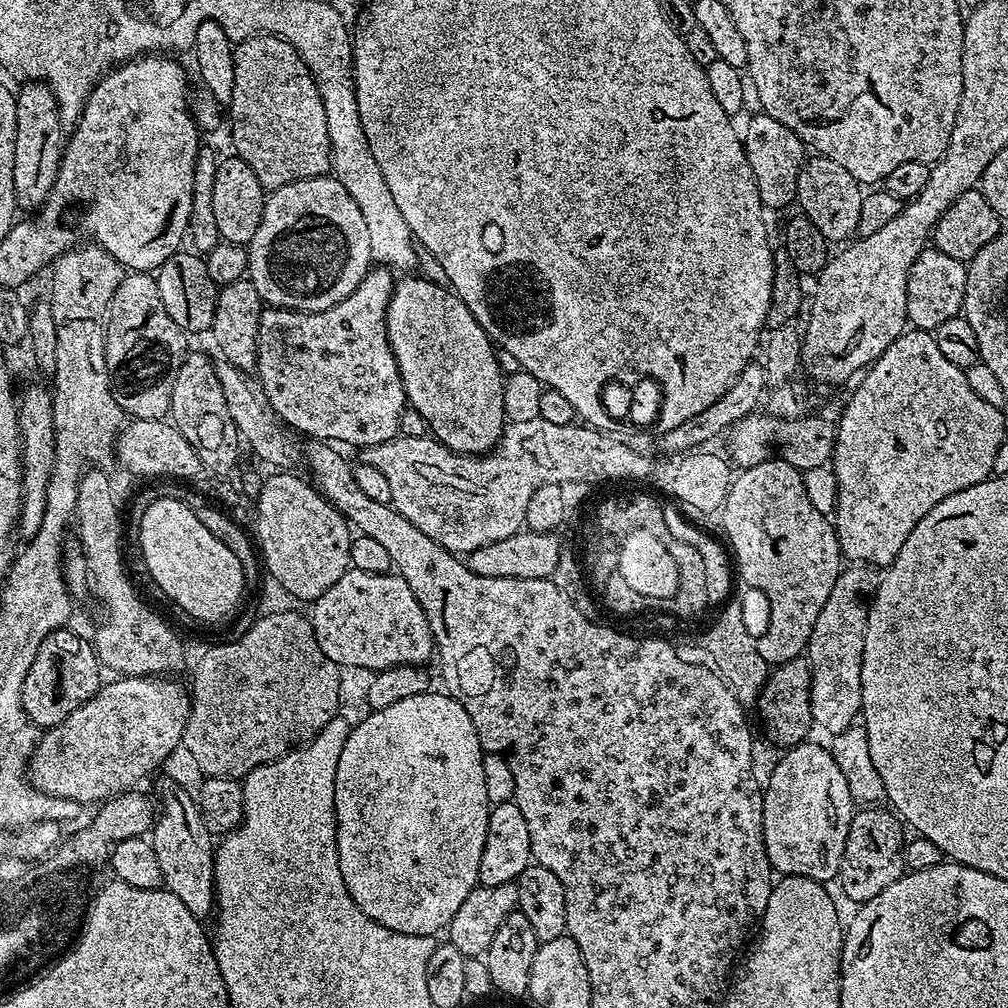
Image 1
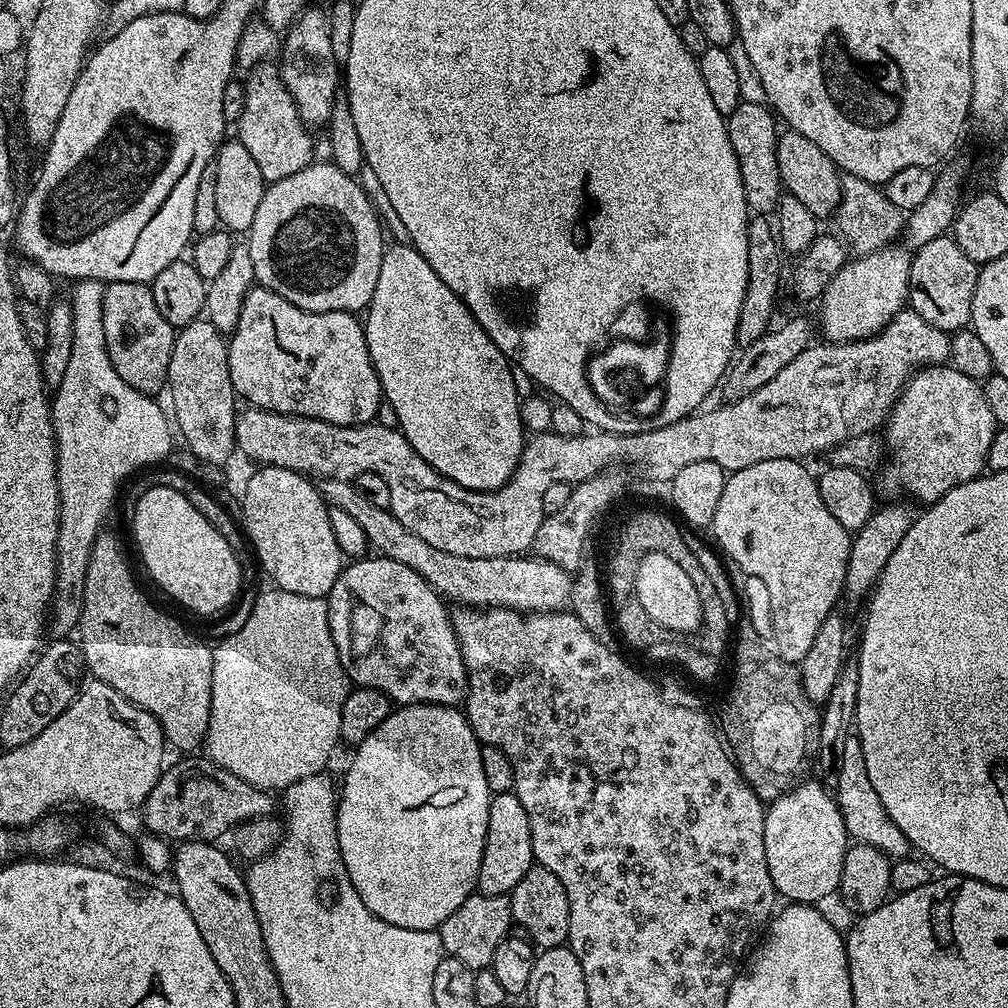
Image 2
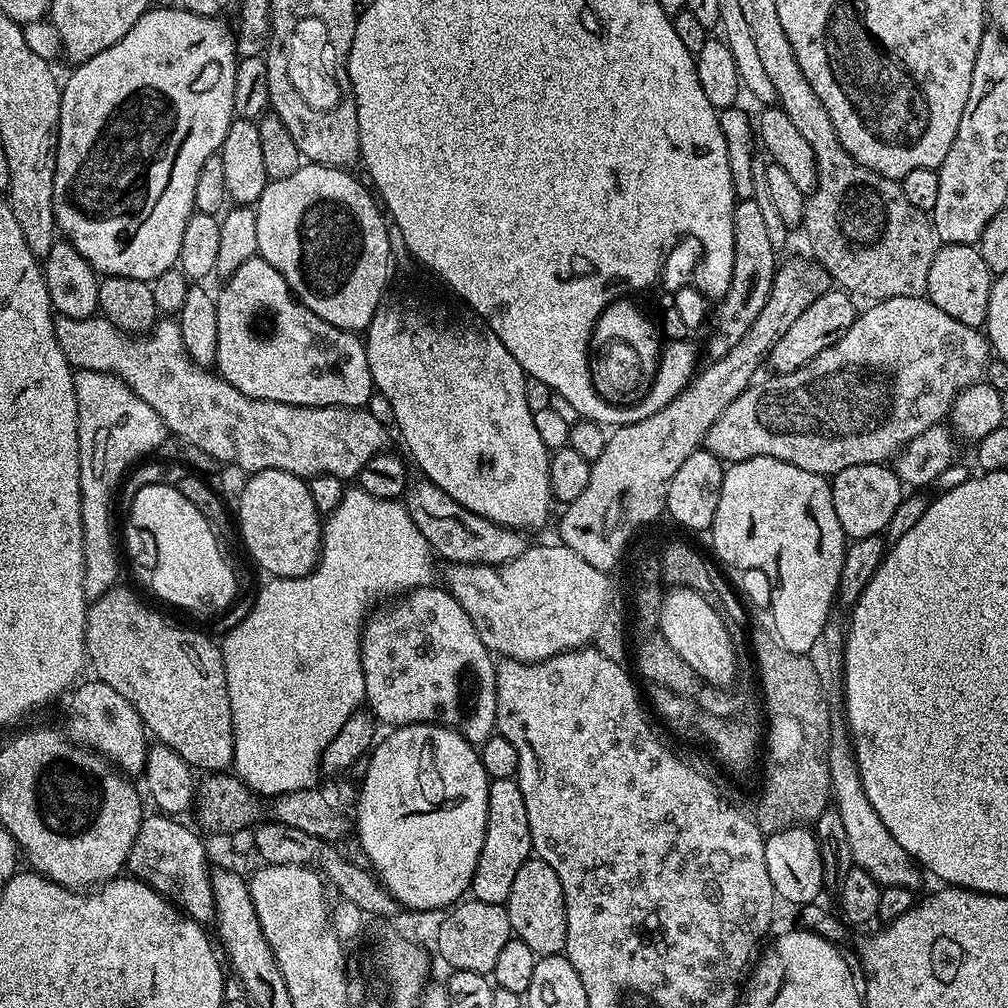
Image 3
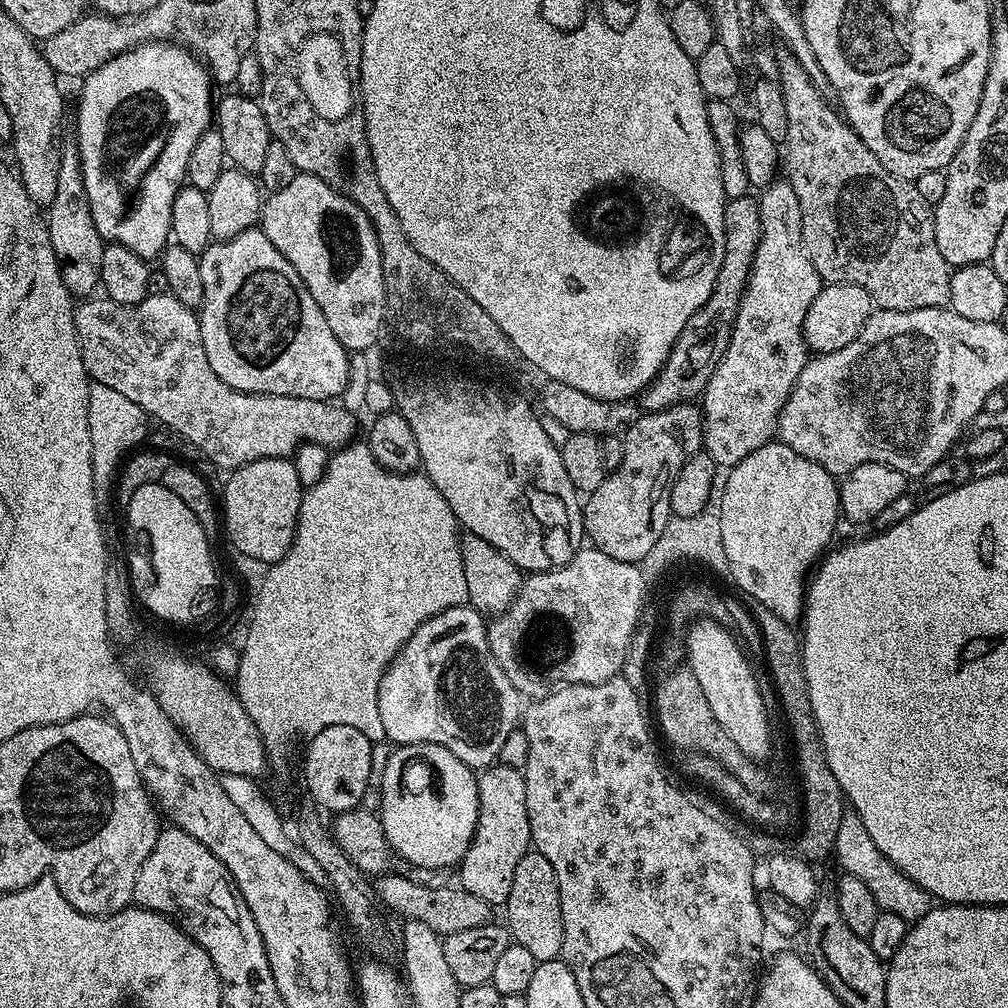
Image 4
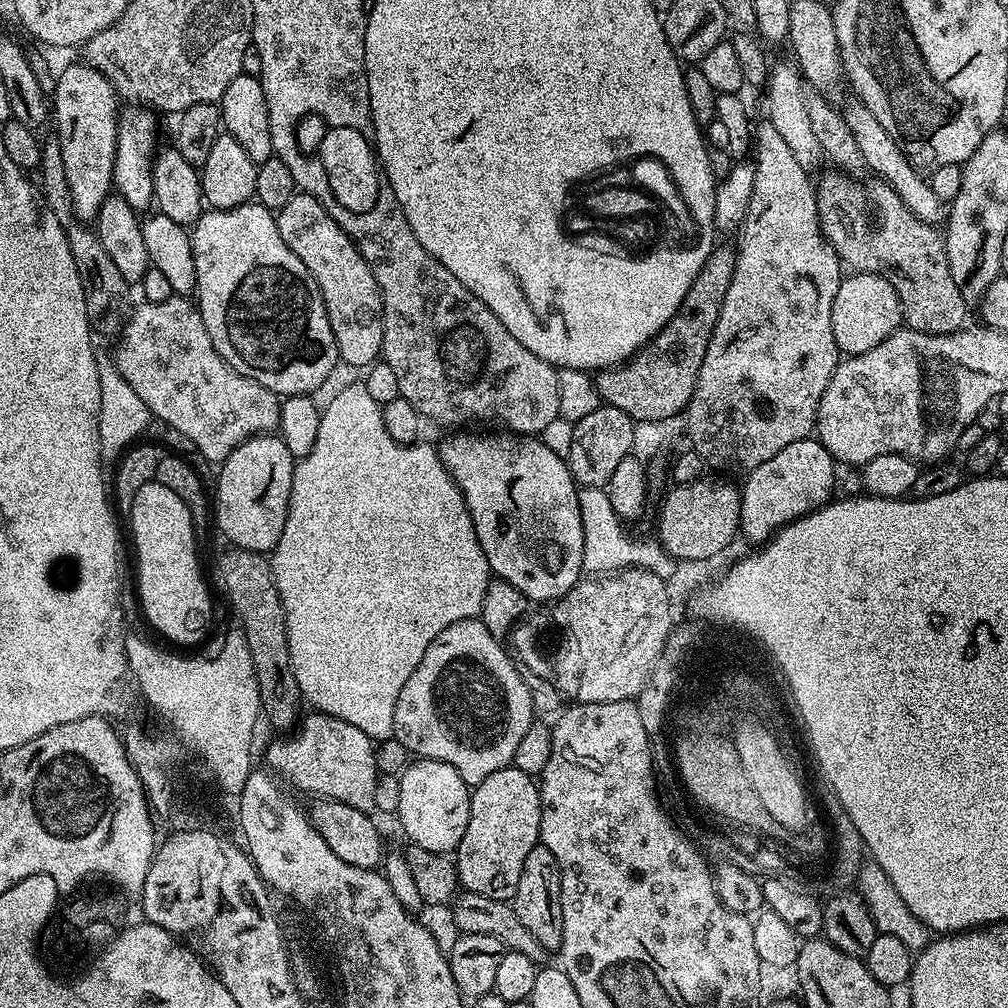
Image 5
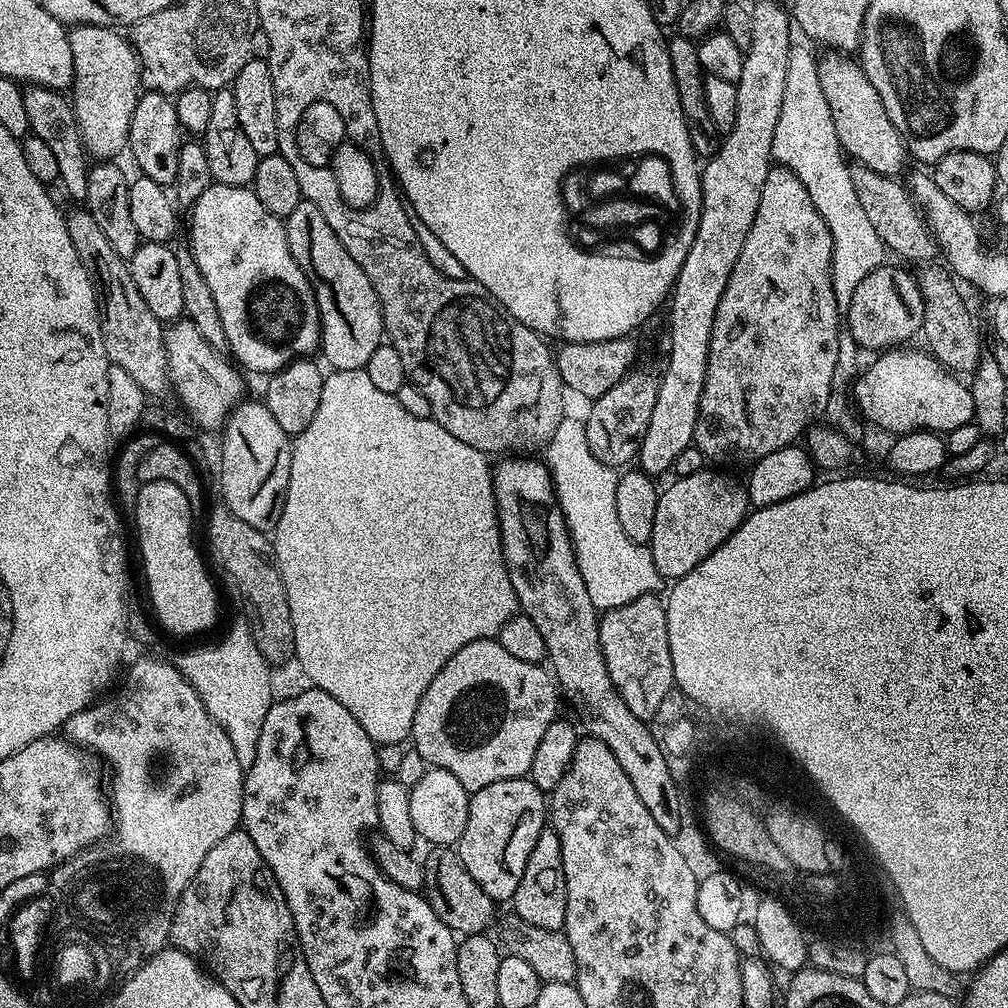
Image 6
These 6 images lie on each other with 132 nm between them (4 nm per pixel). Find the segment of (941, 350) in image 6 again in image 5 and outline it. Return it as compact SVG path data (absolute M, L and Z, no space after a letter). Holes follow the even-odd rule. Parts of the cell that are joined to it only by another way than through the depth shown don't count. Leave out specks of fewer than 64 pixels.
M832 170L825 184L817 183L815 192L817 198L817 216L820 219L820 229L824 231L826 243L834 249L841 265L847 266L852 272L869 272L878 274L894 286L901 306L904 307L904 320L907 327L919 332L942 334L958 332L965 327L964 315L970 312L965 304L958 286L950 274L950 264L944 250L944 237L939 227L916 217L903 204L891 185L879 178L872 178L869 184L859 184L855 176L847 175L839 170Z

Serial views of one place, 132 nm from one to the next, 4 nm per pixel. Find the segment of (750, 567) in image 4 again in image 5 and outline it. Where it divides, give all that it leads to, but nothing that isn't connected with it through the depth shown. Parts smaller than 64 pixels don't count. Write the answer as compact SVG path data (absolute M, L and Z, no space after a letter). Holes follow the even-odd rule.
M809 438L790 442L786 450L778 450L774 458L762 462L753 472L747 473L744 486L739 489L741 514L739 531L748 540L764 542L773 532L791 520L810 514L815 508L833 499L832 487L836 484L837 461L822 446L819 439Z

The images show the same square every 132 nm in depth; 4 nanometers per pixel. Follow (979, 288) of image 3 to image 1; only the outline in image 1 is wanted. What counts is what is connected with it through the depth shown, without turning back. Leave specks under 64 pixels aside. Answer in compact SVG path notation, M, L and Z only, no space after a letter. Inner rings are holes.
M926 246L914 258L914 266L910 266L910 274L906 278L906 314L908 324L916 330L935 330L946 322L946 318L961 315L966 294L965 261L950 258L950 254L942 254L934 246Z

